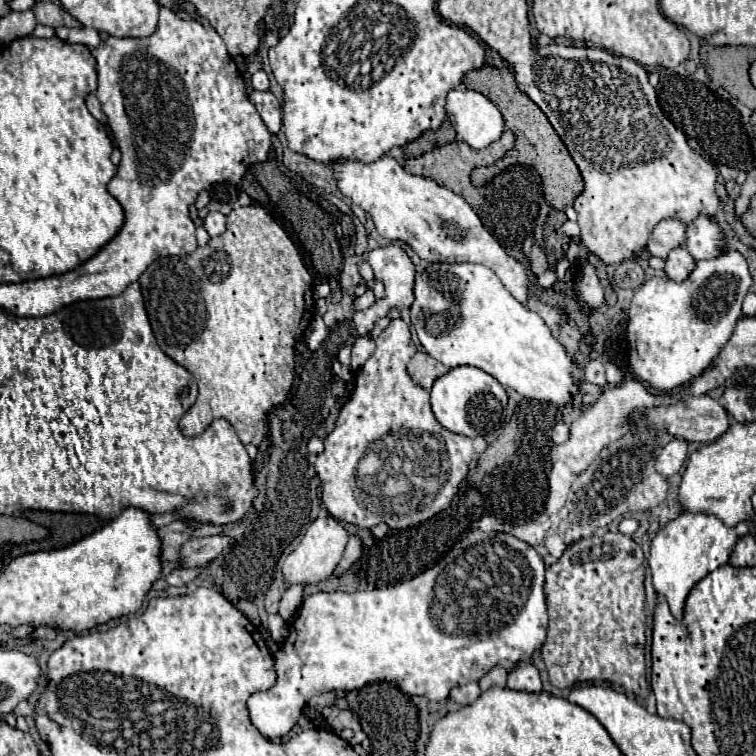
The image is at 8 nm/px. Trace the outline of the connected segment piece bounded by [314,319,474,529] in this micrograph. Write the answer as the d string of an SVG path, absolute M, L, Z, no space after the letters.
M392 319L376 339L374 355L354 375L350 399L340 409L332 433L324 439L324 451L316 457L316 473L322 481L322 503L328 513L344 523L358 527L374 527L386 523L390 529L404 529L422 523L444 511L458 493L462 479L468 475L468 465L474 459L474 439L444 429L430 409L430 391L416 385L406 371L408 361L416 353L410 339L410 327L402 319Z

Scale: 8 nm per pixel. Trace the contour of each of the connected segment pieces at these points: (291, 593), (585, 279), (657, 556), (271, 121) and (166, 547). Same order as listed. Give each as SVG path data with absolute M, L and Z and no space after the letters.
M304 583L300 585L290 585L280 599L280 615L284 621L292 623L300 611L300 603L302 603L302 595L304 595Z
M586 263L584 269L578 273L576 283L578 283L578 291L580 291L582 299L590 307L598 307L598 305L604 303L604 291L602 291L598 275L596 275L596 271L594 271L594 267L590 263Z
M684 509L676 519L668 521L656 533L648 559L652 569L652 583L656 593L660 597L666 597L670 611L676 619L682 617L682 607L690 589L708 573L712 573L716 567L726 565L730 561L732 547L750 529L752 529L752 521L740 521L736 527L728 527L718 517L698 515Z
M252 91L250 101L258 109L260 117L266 121L270 133L278 133L282 125L281 104L270 91Z
M172 521L172 523L158 529L158 537L162 541L160 561L162 563L168 563L168 561L176 563L182 543L190 539L190 527L182 521Z

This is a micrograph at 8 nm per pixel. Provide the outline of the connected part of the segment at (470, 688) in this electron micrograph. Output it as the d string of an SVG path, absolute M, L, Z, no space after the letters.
M470 681L470 683L466 683L466 685L458 685L458 687L454 687L452 693L450 693L450 697L452 697L456 703L460 703L460 705L474 703L478 695L480 695L480 687L478 687L476 681Z

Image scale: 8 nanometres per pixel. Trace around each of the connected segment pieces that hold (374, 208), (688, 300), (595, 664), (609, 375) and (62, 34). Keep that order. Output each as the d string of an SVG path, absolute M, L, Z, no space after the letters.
M384 155L380 157L378 161L366 165L366 163L358 163L358 161L340 161L336 165L332 165L334 169L334 175L338 177L338 187L340 191L352 199L352 203L360 205L362 209L366 209L374 223L376 223L376 229L382 237L390 239L390 241L402 241L406 245L412 247L412 251L424 259L424 261L432 261L432 263L480 263L484 267L490 267L498 279L504 283L504 287L522 303L526 305L528 303L528 271L526 267L514 259L512 255L506 253L506 249L484 229L480 217L472 211L472 207L460 197L456 195L454 191L434 183L432 179L426 179L426 177L416 177L412 173L406 173L402 169L402 165Z
M726 251L712 261L698 261L696 269L682 283L676 283L668 277L654 277L646 281L634 295L628 309L628 345L630 345L630 373L632 377L648 383L658 391L672 391L688 383L690 379L700 377L720 349L730 339L736 321L742 317L742 301L752 285L752 275L748 271L746 259L738 251Z
M604 533L602 537L590 537L590 539L580 539L576 543L572 543L564 555L546 569L546 581L544 581L544 597L546 597L546 607L548 607L548 635L546 641L542 645L542 659L546 663L548 669L548 677L550 683L558 689L566 689L572 687L578 681L610 681L616 685L622 685L626 691L640 695L640 697L648 697L650 689L644 677L644 645L646 645L646 617L644 617L644 555L640 545L632 539L626 537L622 533Z
M610 359L606 363L606 379L608 379L608 385L620 385L620 381L624 381L622 371L616 365L612 365Z
M60 27L60 29L56 29L56 35L58 35L60 39L64 39L64 41L86 45L86 47L90 47L90 49L98 47L98 43L100 43L100 35L98 35L98 31L92 29L92 27L82 27L81 29Z

